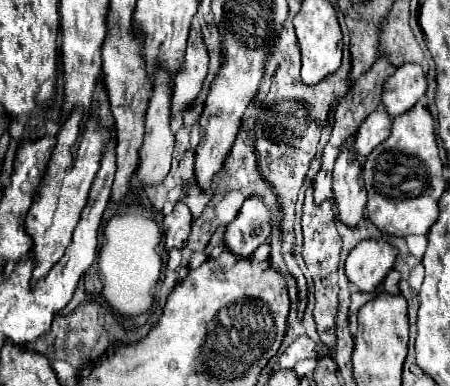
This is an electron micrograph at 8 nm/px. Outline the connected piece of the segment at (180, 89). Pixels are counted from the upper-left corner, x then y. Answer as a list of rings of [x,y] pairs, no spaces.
[[[193,29],[189,33],[183,65],[173,79],[173,113],[189,107],[191,101],[199,95],[203,79],[207,75],[207,63],[209,53],[205,47],[205,39],[199,31]]]

